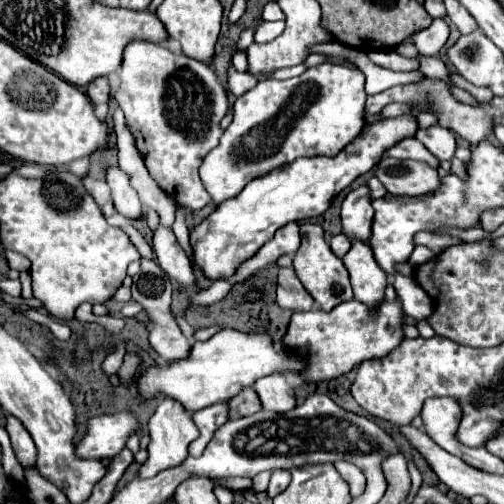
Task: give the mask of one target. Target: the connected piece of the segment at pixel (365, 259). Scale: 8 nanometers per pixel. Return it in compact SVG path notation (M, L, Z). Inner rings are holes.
M353 239L351 249L343 257L343 263L351 275L355 299L367 305L369 309L379 307L381 299L385 299L387 273L381 271L381 267L377 267L369 245Z

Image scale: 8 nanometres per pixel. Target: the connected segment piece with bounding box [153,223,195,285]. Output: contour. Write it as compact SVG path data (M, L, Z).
M161 223L153 231L153 251L157 255L157 263L163 271L167 271L171 277L175 277L181 285L193 285L195 273L193 273L189 257L177 243L173 231Z

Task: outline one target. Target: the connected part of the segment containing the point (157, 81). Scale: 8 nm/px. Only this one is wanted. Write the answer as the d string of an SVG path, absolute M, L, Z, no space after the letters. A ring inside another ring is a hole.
M133 39L123 51L119 77L121 83L115 99L125 113L127 127L135 137L151 177L175 203L189 211L211 203L209 193L199 181L199 165L203 157L217 147L223 135L219 121L229 109L227 91L215 71L197 59L175 55L157 43Z

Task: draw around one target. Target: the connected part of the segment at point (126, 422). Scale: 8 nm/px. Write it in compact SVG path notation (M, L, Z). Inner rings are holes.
M131 413L91 417L83 439L75 445L75 455L81 459L113 457L133 431L137 431L137 419Z

